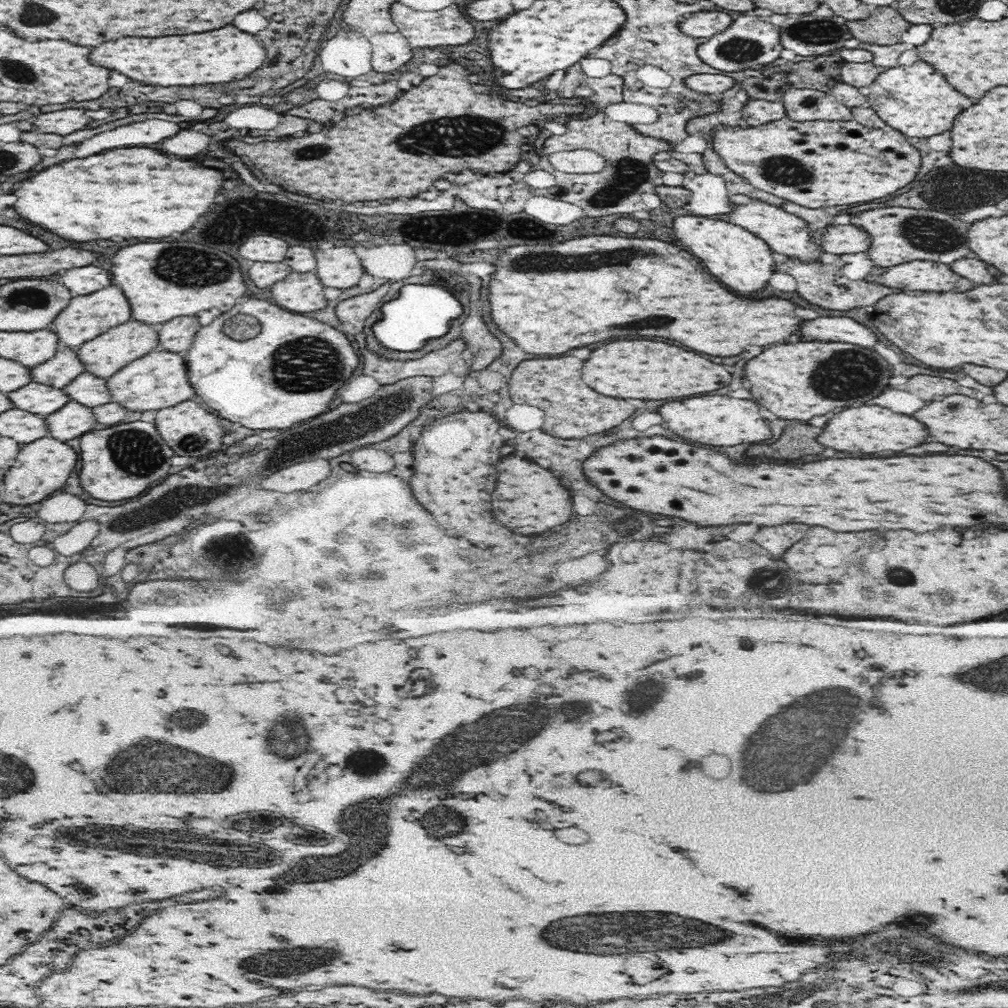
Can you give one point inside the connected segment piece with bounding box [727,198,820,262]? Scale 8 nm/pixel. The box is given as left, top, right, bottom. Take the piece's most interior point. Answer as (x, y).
(789, 235)

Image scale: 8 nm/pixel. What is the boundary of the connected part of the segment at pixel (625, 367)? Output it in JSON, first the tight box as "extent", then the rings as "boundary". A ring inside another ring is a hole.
{"extent":[582,340,732,400],"boundary":[[[618,340],[594,350],[592,356],[584,362],[582,378],[598,394],[622,400],[668,400],[706,394],[728,386],[732,380],[724,366],[678,346],[652,340]]]}

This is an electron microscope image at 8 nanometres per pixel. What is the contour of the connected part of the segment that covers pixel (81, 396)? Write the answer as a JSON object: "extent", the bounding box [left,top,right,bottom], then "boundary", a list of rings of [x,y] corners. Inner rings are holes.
{"extent":[62,372,112,409],"boundary":[[[89,372],[79,374],[62,390],[65,390],[70,401],[92,409],[110,402],[112,398],[112,392],[108,387],[108,379],[98,378],[97,375]]]}

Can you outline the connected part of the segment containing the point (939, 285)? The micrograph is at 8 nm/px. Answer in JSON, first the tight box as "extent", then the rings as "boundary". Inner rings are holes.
{"extent":[876,261,976,292],"boundary":[[[932,261],[902,262],[898,266],[878,270],[876,282],[904,292],[970,290],[976,286],[974,282],[954,274],[950,266]]]}

